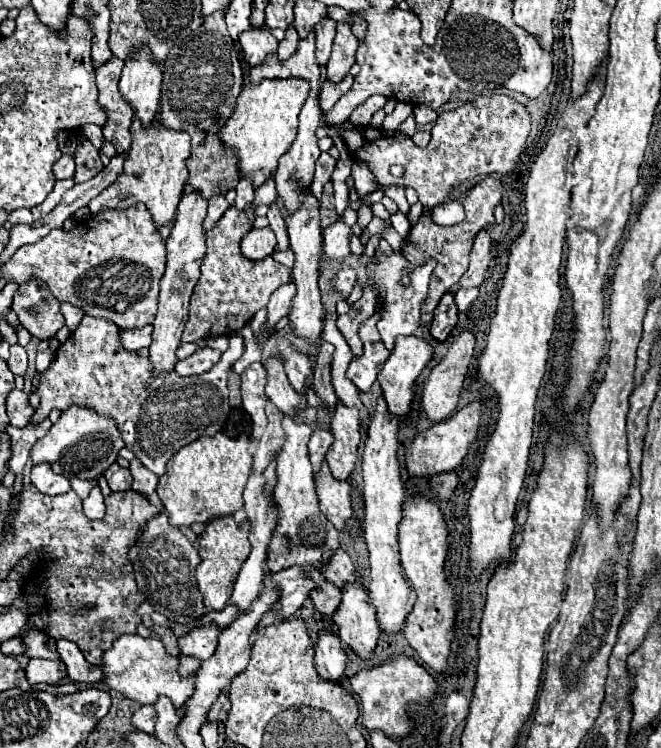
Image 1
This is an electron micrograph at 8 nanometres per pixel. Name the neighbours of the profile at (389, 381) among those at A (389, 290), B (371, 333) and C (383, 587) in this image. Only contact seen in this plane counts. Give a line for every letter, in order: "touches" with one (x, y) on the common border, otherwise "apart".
A: touches (399, 336)
B: apart
C: touches (388, 409)

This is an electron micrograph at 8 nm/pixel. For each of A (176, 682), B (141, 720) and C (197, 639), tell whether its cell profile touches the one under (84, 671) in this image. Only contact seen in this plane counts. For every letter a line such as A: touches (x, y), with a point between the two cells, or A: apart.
A: touches (104, 672)
B: apart
C: apart

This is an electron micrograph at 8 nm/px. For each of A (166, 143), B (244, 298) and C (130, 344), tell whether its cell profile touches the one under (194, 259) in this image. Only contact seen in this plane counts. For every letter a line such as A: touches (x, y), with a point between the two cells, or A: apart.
A: touches (177, 206)
B: touches (194, 286)
C: touches (151, 336)

